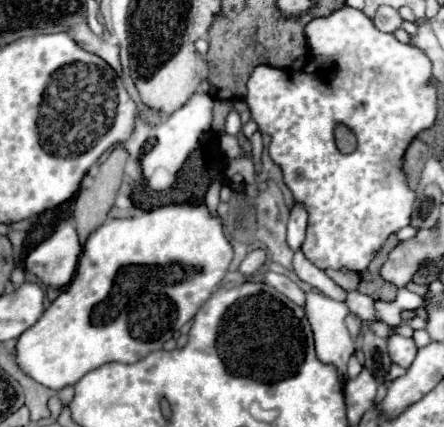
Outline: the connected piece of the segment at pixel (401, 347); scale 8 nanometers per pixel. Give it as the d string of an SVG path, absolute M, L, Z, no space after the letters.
M390 335L388 337L388 353L390 353L392 363L408 369L414 361L418 349L416 349L412 339L406 339L406 337L400 337L400 335Z

